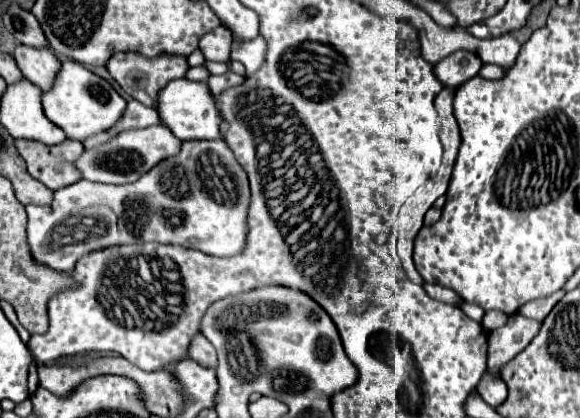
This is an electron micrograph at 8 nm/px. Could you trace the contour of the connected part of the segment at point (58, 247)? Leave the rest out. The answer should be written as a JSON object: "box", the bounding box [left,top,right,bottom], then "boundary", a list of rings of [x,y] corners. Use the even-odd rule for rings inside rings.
{"box":[27,141,251,271],"boundary":[[[185,141],[177,157],[169,157],[161,161],[135,183],[107,185],[107,183],[79,181],[69,187],[57,189],[51,205],[27,205],[27,215],[29,215],[27,239],[33,257],[57,271],[71,271],[71,267],[75,267],[75,263],[83,255],[89,255],[91,251],[99,251],[103,247],[113,247],[113,245],[133,245],[133,243],[181,245],[187,249],[199,249],[215,257],[231,257],[231,255],[239,255],[239,251],[243,251],[245,247],[249,201],[251,201],[251,191],[249,191],[247,173],[243,171],[243,167],[239,167],[239,161],[235,159],[233,151],[227,149],[227,143]]]}

